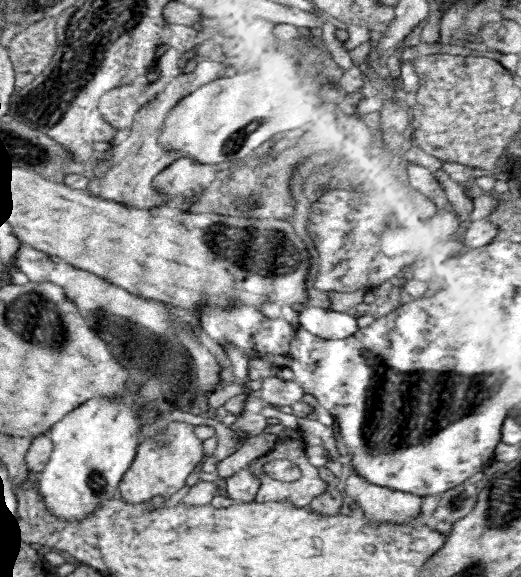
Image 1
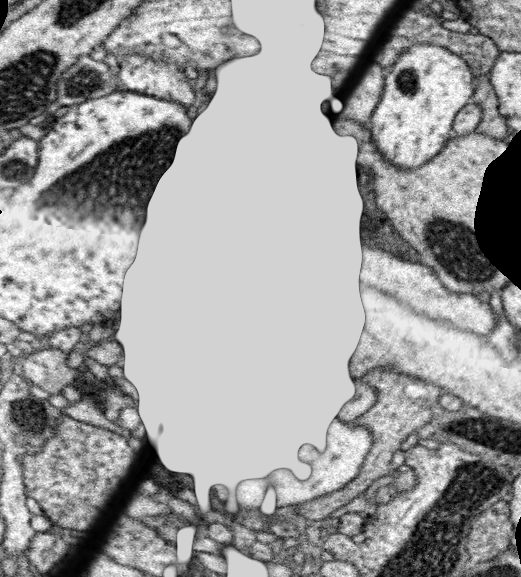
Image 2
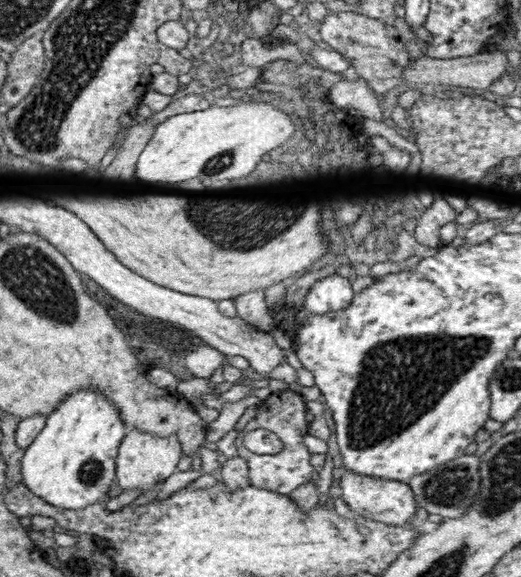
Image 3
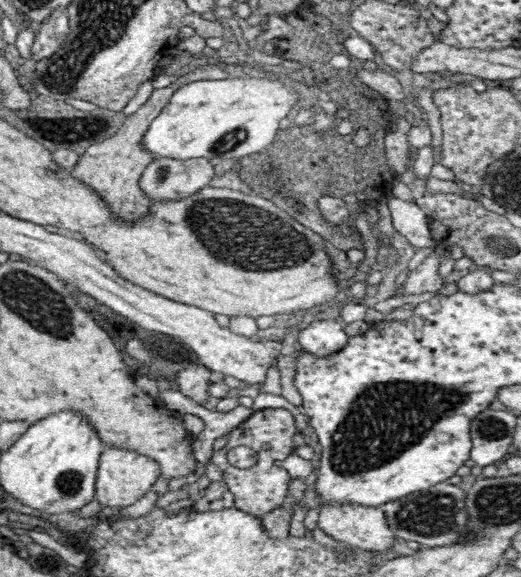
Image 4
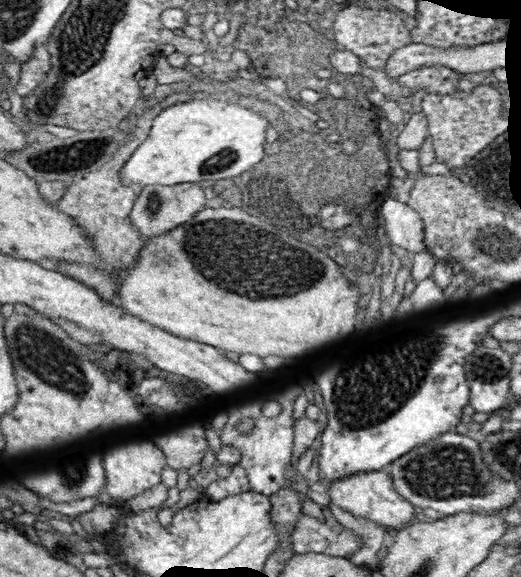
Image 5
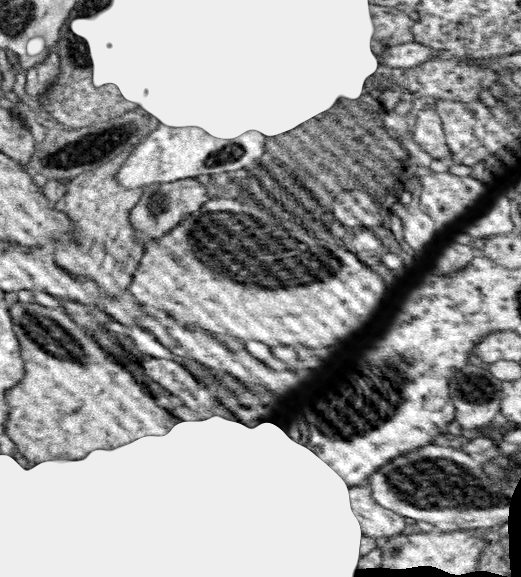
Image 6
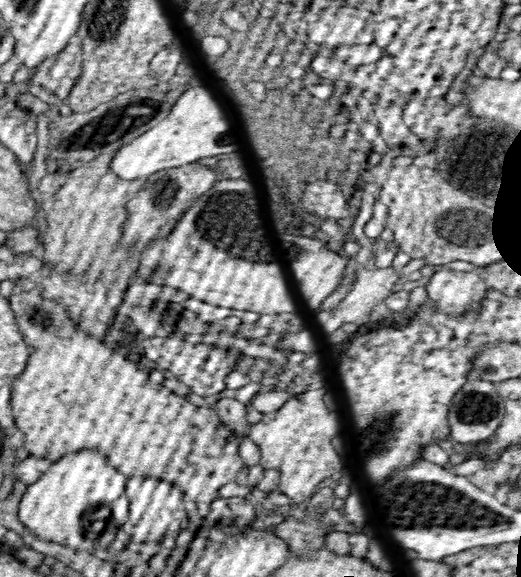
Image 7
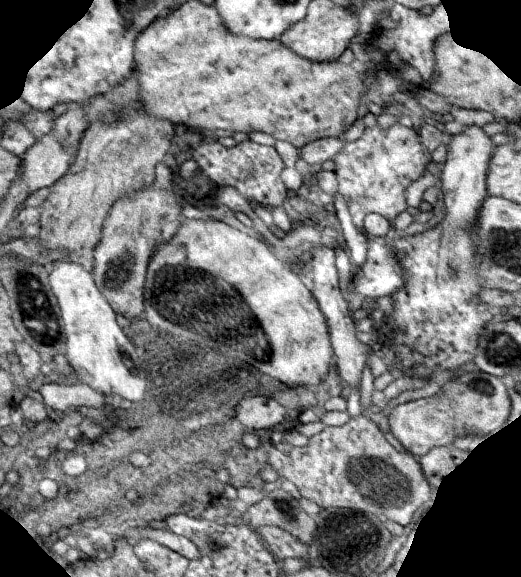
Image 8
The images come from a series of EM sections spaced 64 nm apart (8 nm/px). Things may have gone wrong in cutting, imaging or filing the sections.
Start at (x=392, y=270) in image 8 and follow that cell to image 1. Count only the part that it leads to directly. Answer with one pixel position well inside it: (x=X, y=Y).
(x=332, y=325)

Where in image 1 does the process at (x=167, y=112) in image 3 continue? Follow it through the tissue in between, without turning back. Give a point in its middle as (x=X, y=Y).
(x=128, y=178)

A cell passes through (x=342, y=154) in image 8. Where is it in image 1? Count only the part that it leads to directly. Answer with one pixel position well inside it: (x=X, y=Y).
(x=290, y=446)

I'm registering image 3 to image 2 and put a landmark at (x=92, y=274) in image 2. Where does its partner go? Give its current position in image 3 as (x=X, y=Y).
(x=458, y=283)

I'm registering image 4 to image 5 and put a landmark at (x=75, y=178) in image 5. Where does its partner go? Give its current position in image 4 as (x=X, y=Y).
(x=84, y=150)

